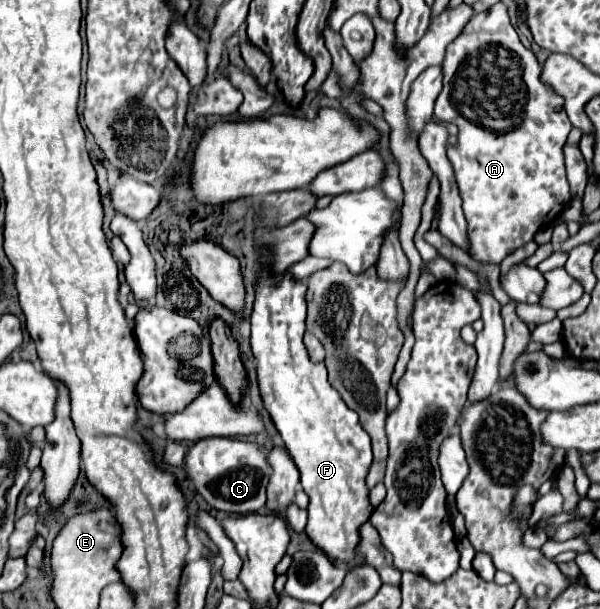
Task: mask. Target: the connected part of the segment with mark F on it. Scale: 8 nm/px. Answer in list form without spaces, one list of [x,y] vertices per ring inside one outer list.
[[[262,263],[256,273],[256,297],[250,323],[260,393],[300,471],[300,483],[310,497],[306,535],[334,565],[344,565],[348,571],[362,567],[366,559],[356,549],[362,541],[360,527],[374,511],[366,485],[366,475],[372,467],[372,445],[358,421],[358,413],[330,385],[326,365],[314,363],[306,355],[302,343],[306,333],[306,281],[294,279],[288,271],[272,273],[270,265]]]

